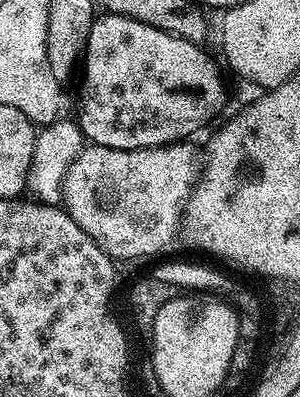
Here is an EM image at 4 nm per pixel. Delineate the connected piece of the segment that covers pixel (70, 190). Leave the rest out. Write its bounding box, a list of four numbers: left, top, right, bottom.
[62,141,200,261]

